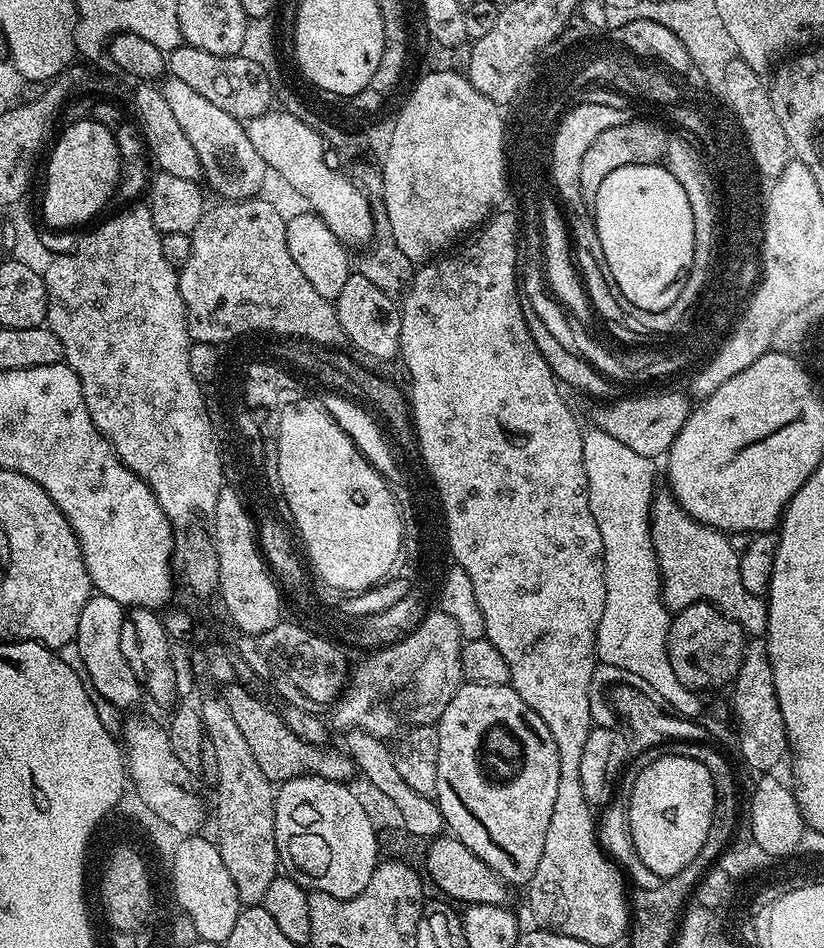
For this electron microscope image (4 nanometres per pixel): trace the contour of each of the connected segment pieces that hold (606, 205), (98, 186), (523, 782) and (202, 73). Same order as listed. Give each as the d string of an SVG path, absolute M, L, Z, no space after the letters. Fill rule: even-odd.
M627 164L606 174L594 197L594 211L600 215L598 236L604 236L601 254L608 252L604 260L609 263L609 274L616 291L641 313L665 311L678 298L694 262L694 218L686 190L678 186L674 174L656 164Z
M85 118L85 120L80 120L77 124L72 124L64 133L60 136L60 141L52 148L52 157L48 160L48 181L44 184L44 216L53 224L56 228L68 228L71 224L80 224L83 220L88 220L104 203L108 200L108 195L113 195L114 189L118 184L118 177L120 174L120 157L116 155L116 143L114 138L110 134L110 130L106 130L106 126L102 126L97 120L91 118Z
M461 683L459 690L450 698L450 702L446 706L446 710L441 714L438 723L435 725L438 734L438 774L454 774L454 788L462 788L464 790L464 802L470 804L470 808L478 814L478 826L486 828L486 834L478 834L478 838L486 836L486 844L496 844L496 840L516 858L516 862L520 864L518 868L506 868L502 870L500 879L509 886L527 886L534 878L534 870L538 870L538 862L542 862L542 846L546 846L546 830L550 830L550 814L554 814L554 802L558 798L558 746L554 746L554 738L550 738L550 730L546 730L546 722L542 722L542 718L538 718L538 714L534 714L534 710L530 710L530 706L526 706L526 702L522 702L522 698L508 684L502 686L482 686L481 684Z
M181 43L179 48L167 53L167 75L186 82L197 94L230 114L234 119L247 122L264 116L274 108L274 88L269 69L258 66L249 58L238 56L215 56L201 48L191 48ZM273 102L273 104L272 104Z

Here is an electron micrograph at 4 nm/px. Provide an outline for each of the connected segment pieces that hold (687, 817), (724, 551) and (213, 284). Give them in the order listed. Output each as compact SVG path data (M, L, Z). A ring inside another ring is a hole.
M661 754L644 765L634 782L630 798L628 835L634 838L638 858L661 878L674 878L694 862L716 809L716 787L710 770L693 756Z
M657 495L652 502L652 549L656 552L656 565L660 568L662 595L665 608L673 613L683 611L691 604L710 603L715 605L725 616L738 622L747 635L763 637L768 631L768 604L758 595L751 594L742 583L740 555L725 533L707 524L698 523L686 509L676 501L675 496Z
M253 198L241 202L220 202L217 208L209 207L205 211L202 222L192 231L192 249L186 266L179 269L180 293L184 306L190 306L188 314L202 314L202 306L218 306L224 308L228 316L244 312L244 316L236 316L236 328L246 328L254 324L256 328L273 328L278 332L294 332L303 336L311 336L321 342L323 347L332 350L335 344L344 344L346 337L340 328L338 314L333 301L322 298L314 286L298 270L290 249L286 246L286 226L278 210L270 201Z

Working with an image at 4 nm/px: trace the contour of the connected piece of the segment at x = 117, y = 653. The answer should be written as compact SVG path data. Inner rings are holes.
M93 594L82 609L82 618L78 622L78 634L75 642L81 650L82 662L85 663L87 683L92 684L103 698L114 707L127 710L131 704L142 700L142 680L128 665L124 653L124 636L126 640L126 612L114 598Z

